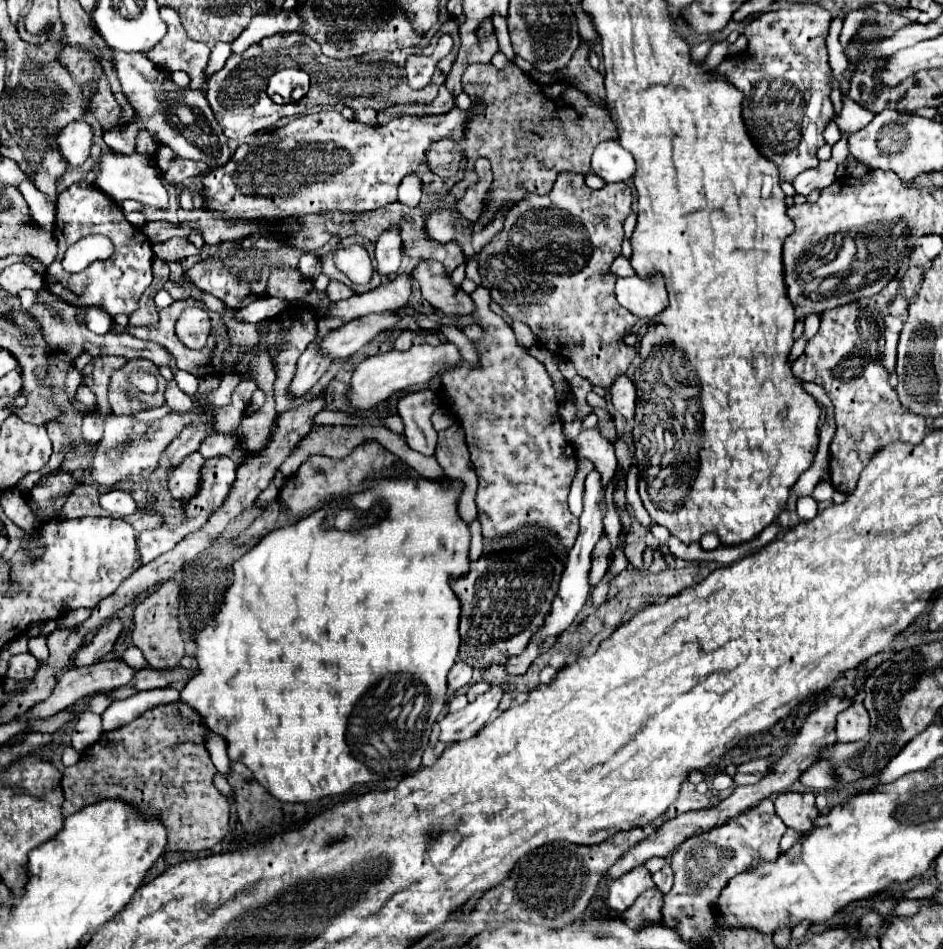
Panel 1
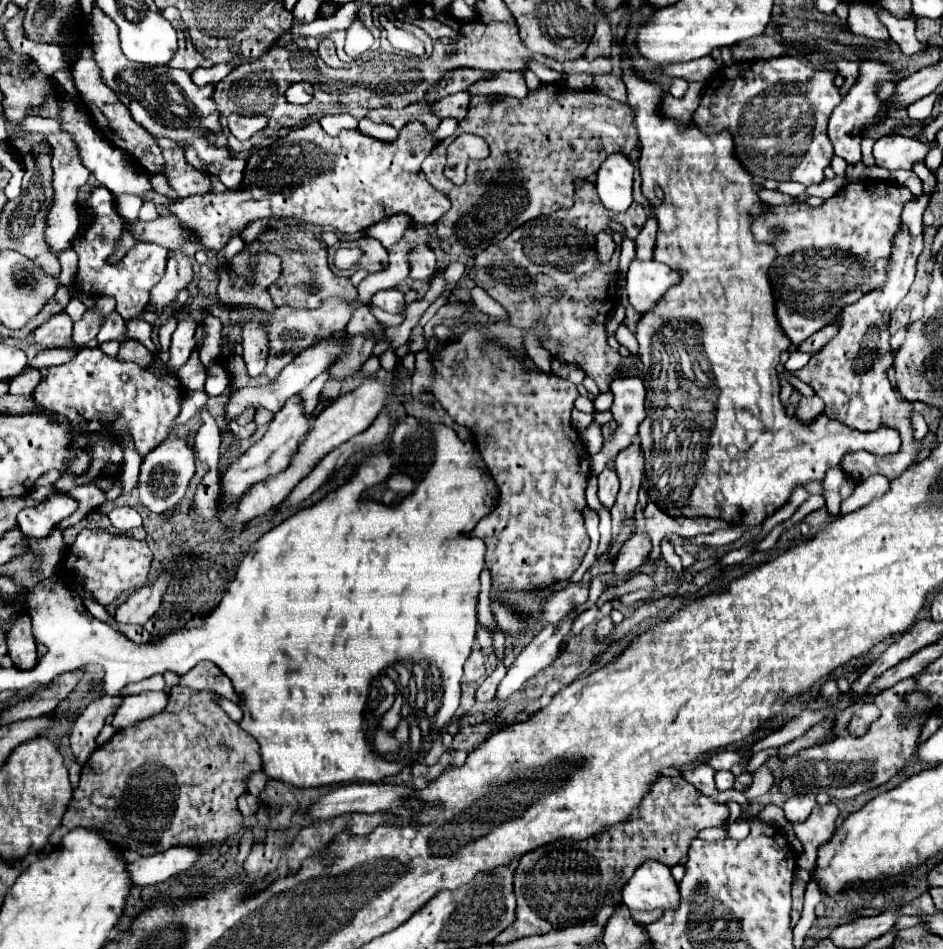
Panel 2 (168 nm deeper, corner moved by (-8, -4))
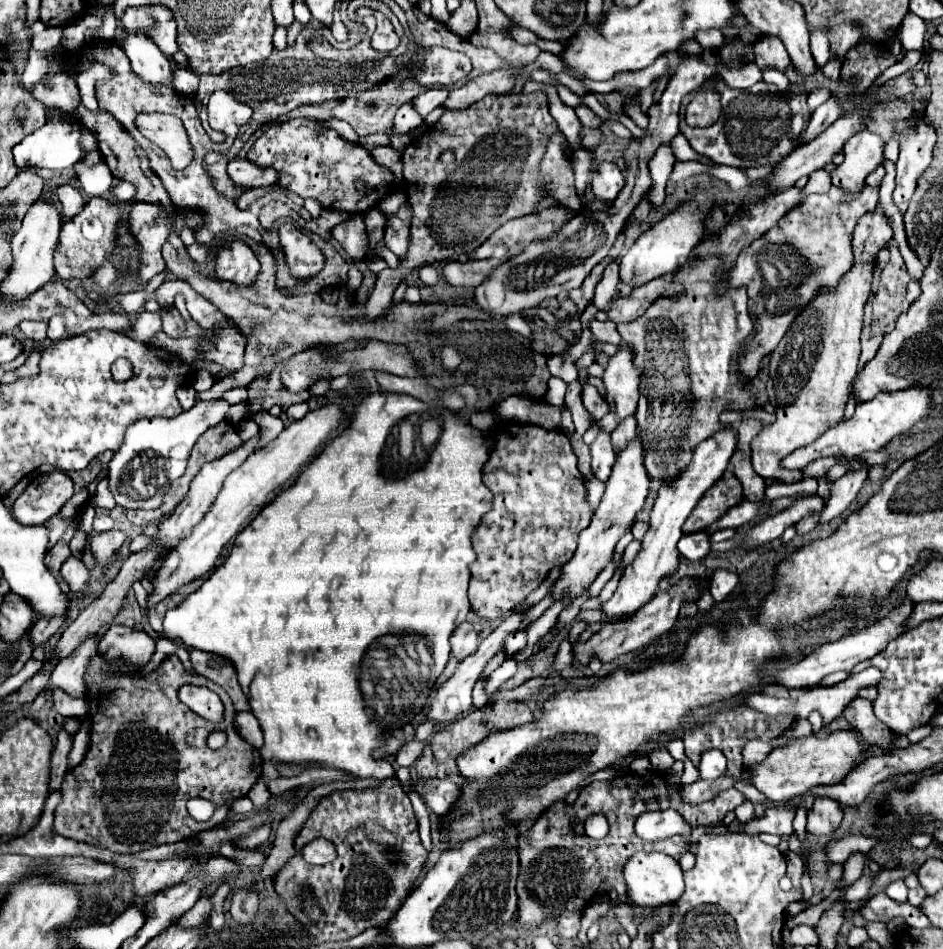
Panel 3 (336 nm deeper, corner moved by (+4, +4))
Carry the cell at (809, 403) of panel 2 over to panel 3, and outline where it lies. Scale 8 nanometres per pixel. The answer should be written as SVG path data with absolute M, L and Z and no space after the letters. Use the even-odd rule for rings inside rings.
M881 208L871 210L869 214L863 214L853 230L853 242L851 242L853 256L855 256L853 270L849 270L849 274L845 274L845 278L841 278L841 282L837 284L835 290L821 288L817 292L817 296L813 296L813 300L797 314L797 318L793 320L793 326L789 328L789 334L785 334L785 338L781 338L777 350L773 350L773 354L769 358L769 380L767 380L765 388L767 388L769 402L775 406L777 420L773 424L767 424L751 442L753 468L761 478L771 478L771 480L787 482L787 484L801 482L803 470L787 470L781 466L781 460L789 452L815 442L829 426L837 426L837 422L843 420L843 410L849 400L851 382L859 372L859 354L861 354L859 336L861 336L861 328L863 328L863 310L865 310L865 304L869 302L869 296L873 290L873 270L877 264L877 254L891 240L893 240L893 228Z

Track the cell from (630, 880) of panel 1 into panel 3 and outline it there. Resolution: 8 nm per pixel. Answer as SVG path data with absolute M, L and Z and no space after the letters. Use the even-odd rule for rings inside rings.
M637 852L625 866L625 880L629 884L629 898L639 908L655 908L661 904L667 904L671 900L677 900L683 890L683 870L675 858L671 858L665 852Z

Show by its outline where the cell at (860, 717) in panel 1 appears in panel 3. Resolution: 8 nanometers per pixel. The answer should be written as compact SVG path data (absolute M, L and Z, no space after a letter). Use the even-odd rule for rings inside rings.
M855 698L845 710L843 716L847 718L847 722L867 740L873 740L873 746L881 752L891 750L893 748L893 732L877 720L877 716L873 714L873 706L871 700L867 698Z

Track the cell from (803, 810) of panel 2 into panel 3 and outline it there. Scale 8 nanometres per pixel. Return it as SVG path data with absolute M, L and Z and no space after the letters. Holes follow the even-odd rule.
M787 804L787 806L777 806L777 808L769 808L763 812L763 816L755 816L749 822L741 824L739 828L731 830L729 826L717 826L717 828L709 828L709 834L727 834L727 832L745 832L745 834L777 834L777 836L789 836L793 834L793 814L795 810Z

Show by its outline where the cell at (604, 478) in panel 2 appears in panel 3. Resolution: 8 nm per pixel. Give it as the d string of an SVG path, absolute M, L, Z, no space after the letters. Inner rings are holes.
M599 430L595 444L591 444L591 456L593 456L593 472L601 482L607 482L609 470L613 470L615 452L611 446L611 434L605 430Z

